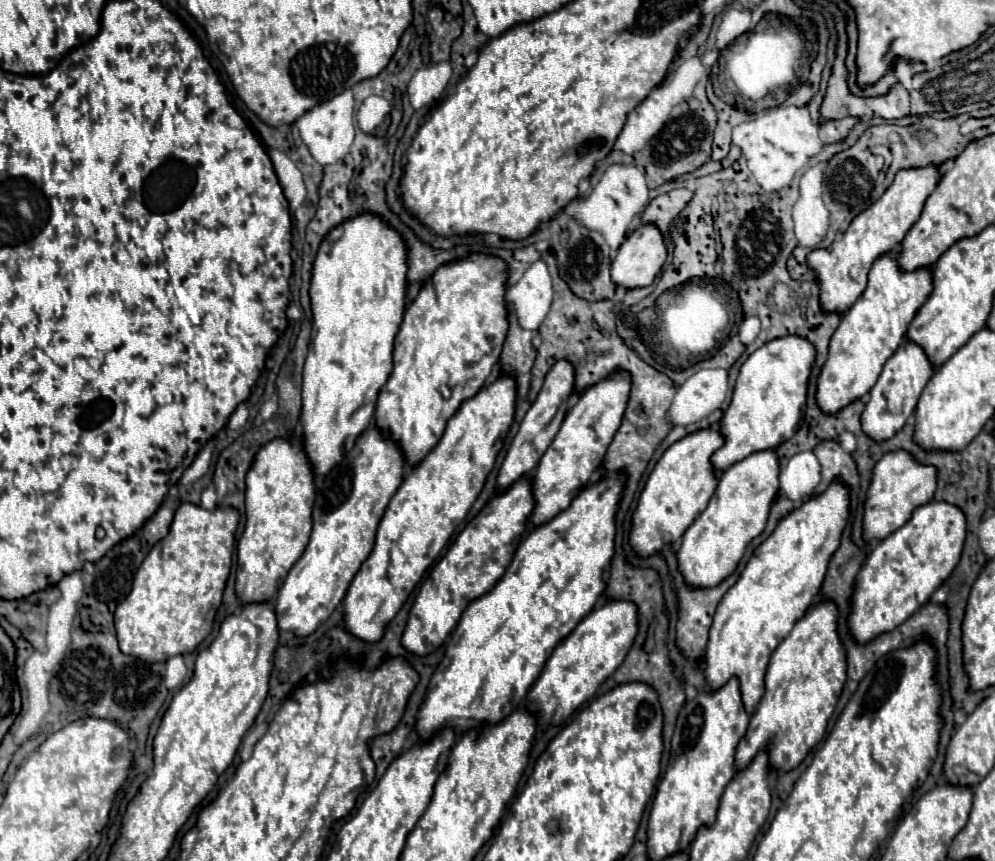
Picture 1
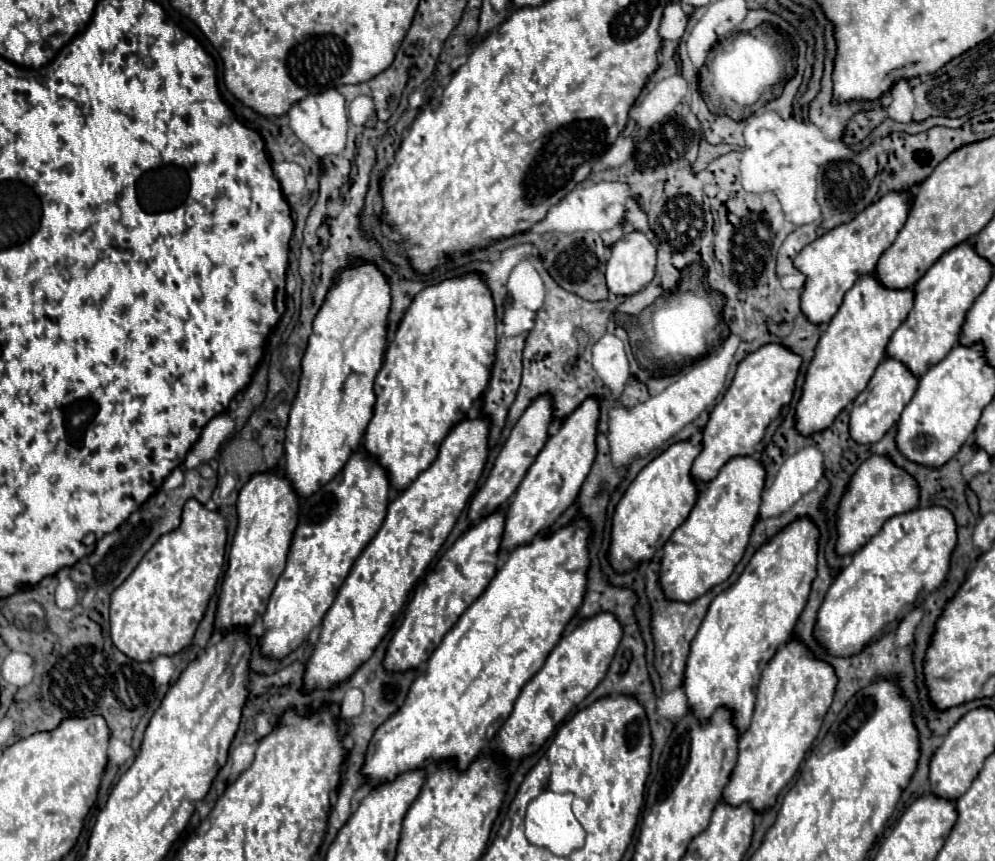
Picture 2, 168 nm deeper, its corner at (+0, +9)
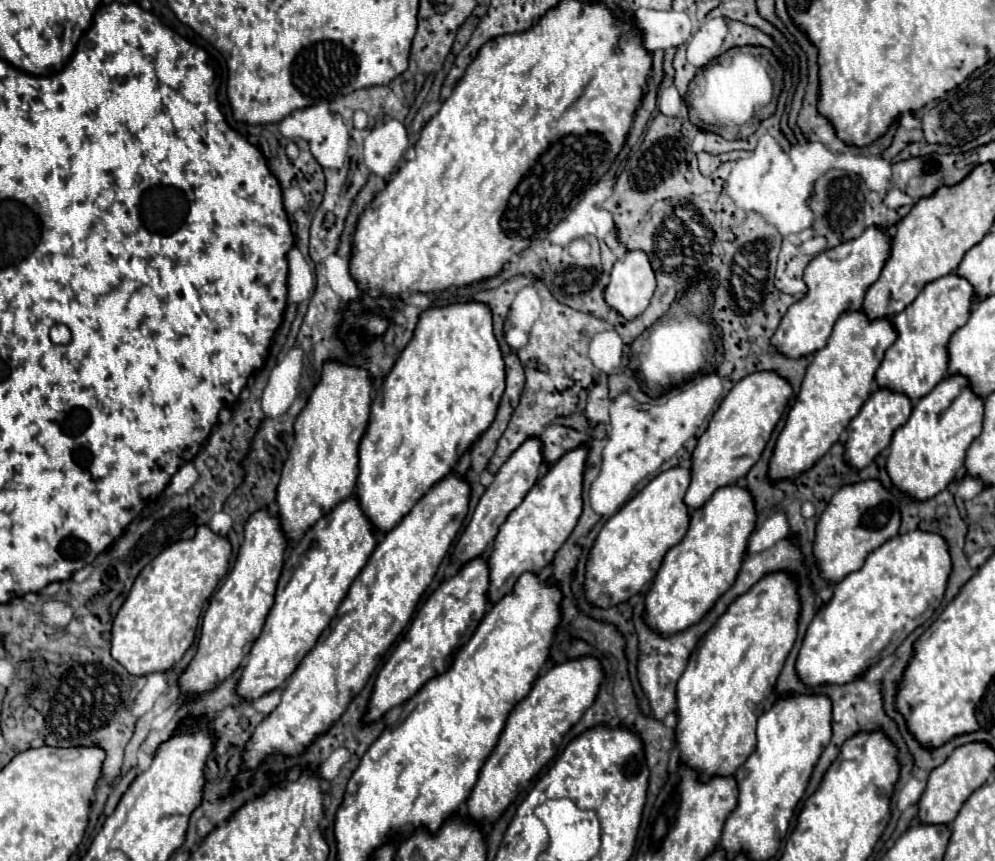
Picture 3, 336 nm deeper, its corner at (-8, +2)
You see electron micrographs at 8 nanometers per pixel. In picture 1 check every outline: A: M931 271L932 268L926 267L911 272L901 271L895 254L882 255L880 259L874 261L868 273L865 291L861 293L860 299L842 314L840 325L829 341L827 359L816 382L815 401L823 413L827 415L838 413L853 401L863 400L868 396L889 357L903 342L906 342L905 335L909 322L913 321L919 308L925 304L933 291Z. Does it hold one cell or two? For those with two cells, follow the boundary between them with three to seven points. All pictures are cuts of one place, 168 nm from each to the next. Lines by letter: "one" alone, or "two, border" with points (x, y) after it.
A: one

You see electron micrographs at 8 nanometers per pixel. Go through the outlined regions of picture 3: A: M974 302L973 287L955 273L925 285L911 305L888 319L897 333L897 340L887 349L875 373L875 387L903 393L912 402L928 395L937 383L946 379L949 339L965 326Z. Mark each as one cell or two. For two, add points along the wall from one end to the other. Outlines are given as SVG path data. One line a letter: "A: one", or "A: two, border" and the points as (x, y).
A: one

